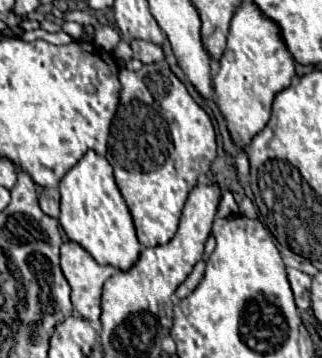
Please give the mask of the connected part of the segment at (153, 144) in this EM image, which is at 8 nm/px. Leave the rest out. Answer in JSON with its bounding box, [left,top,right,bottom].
[105,64,215,246]

